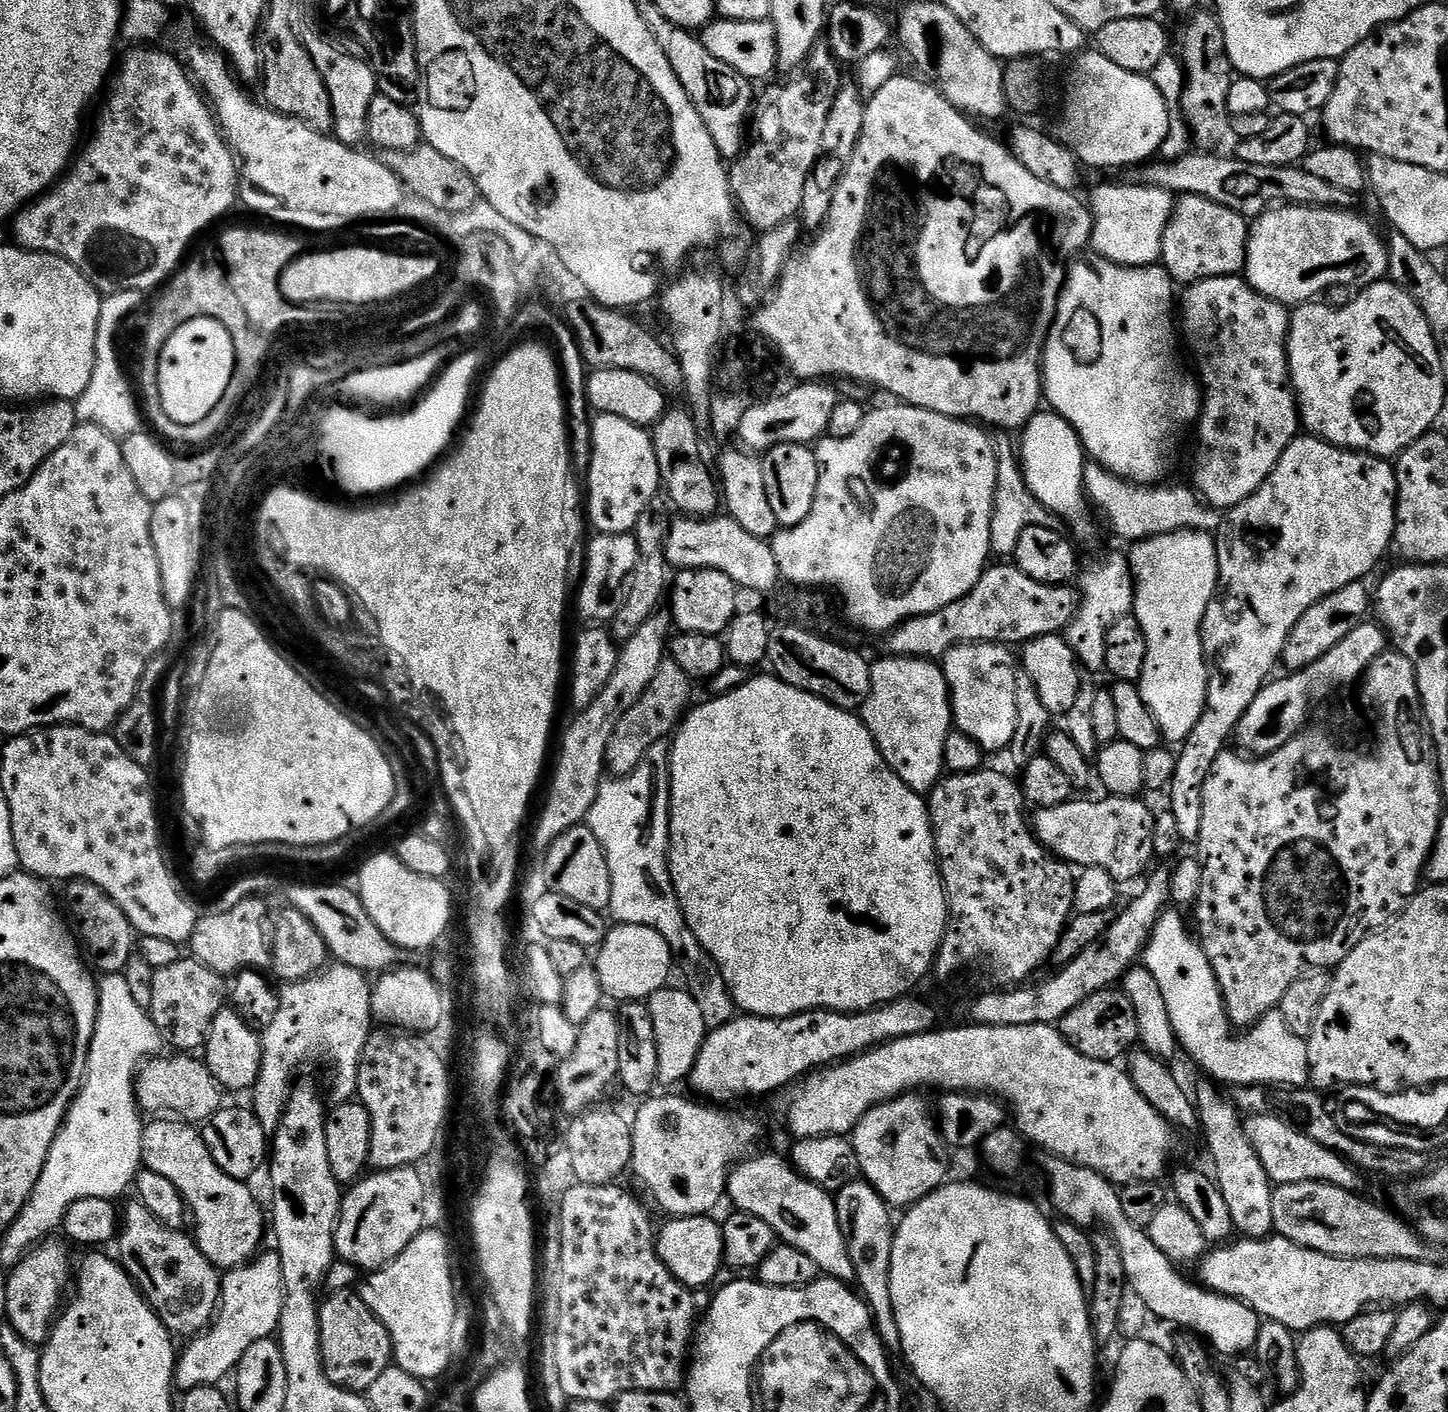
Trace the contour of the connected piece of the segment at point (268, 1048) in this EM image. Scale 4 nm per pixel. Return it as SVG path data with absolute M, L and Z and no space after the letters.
M336 962L317 972L309 980L288 982L279 989L278 1015L274 1017L274 1022L270 1022L268 1028L263 1029L260 1041L262 1066L256 1083L250 1089L252 1113L256 1115L258 1122L262 1122L265 1132L271 1134L276 1131L284 1108L288 1105L288 1096L292 1092L293 1083L297 1079L296 1071L311 1060L321 1060L322 1063L328 1064L329 1070L332 1071L332 1096L336 1104L347 1104L356 1096L362 1050L366 1050L366 1042L374 1031L373 985L370 980L368 984L368 980L369 977L357 968Z

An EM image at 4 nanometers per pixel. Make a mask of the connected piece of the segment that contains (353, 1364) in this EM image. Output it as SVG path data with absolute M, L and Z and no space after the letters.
M333 1291L328 1297L330 1297L329 1300L325 1304L323 1301L318 1308L320 1313L320 1353L326 1374L330 1378L330 1382L334 1382L348 1392L367 1393L374 1382L393 1363L390 1334L386 1330L386 1326L382 1326L380 1319L370 1310L370 1306L366 1306L366 1302L362 1302L359 1291Z

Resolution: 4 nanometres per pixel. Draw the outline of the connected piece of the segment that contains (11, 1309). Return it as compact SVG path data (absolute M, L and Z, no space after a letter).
M63 1239L60 1240L40 1240L7 1273L6 1323L13 1327L26 1343L35 1346L47 1344L48 1335L52 1333L52 1326L62 1308L60 1295L67 1284L69 1287L70 1277L74 1272L74 1256L72 1260L71 1254L68 1253L69 1245Z

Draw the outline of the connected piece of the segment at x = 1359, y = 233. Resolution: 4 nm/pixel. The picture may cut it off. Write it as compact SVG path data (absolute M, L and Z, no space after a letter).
M1273 206L1251 221L1243 275L1253 290L1279 304L1306 304L1335 284L1352 284L1363 276L1372 282L1383 281L1388 275L1388 245L1356 210Z

